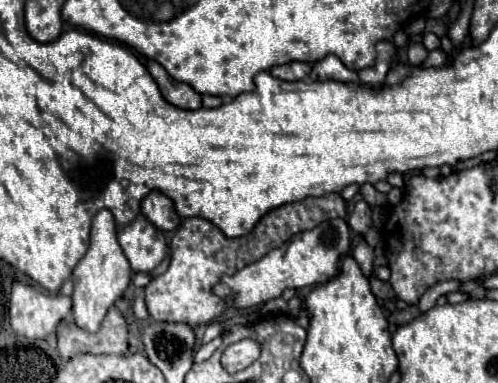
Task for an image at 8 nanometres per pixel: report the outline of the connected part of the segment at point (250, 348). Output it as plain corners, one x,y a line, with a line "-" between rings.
252,338
230,344
222,352
222,366
250,366
260,356
260,344

